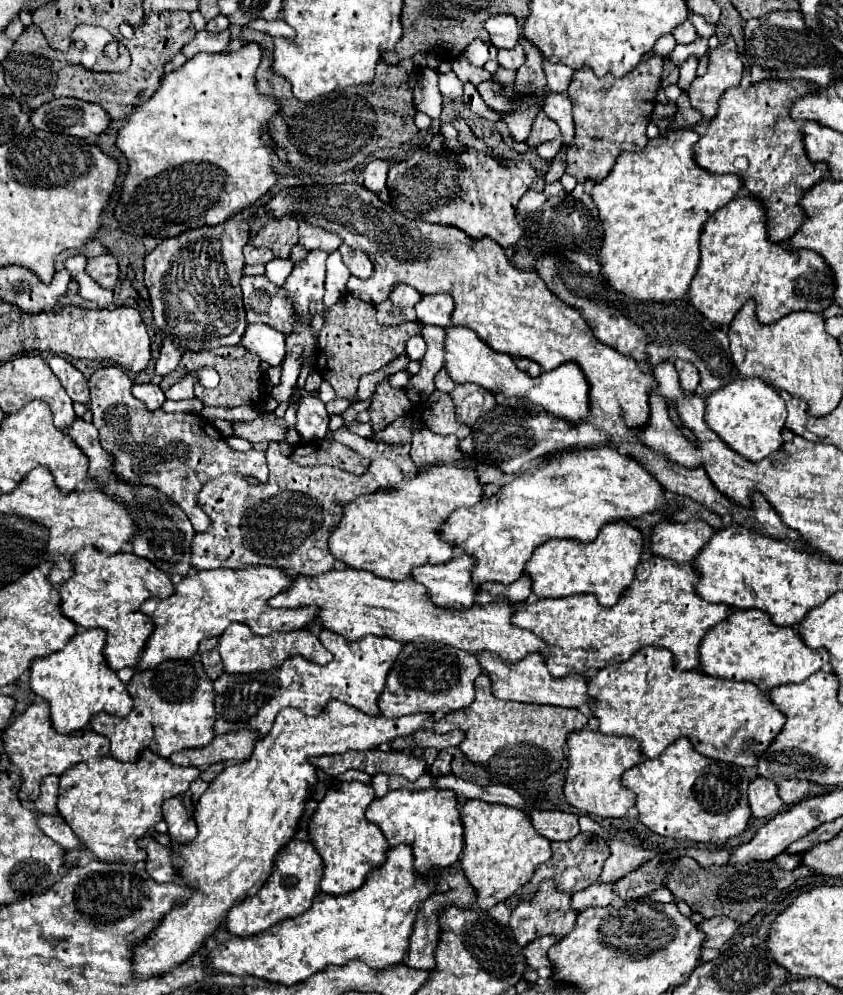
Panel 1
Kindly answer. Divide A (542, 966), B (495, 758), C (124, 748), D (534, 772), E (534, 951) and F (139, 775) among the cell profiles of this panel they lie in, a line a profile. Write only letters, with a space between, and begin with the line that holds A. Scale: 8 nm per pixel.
A E
B D
C
F

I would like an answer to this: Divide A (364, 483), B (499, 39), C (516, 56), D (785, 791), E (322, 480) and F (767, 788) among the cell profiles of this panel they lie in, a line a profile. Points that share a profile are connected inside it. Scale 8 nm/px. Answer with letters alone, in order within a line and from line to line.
A E
B
C
D
F

